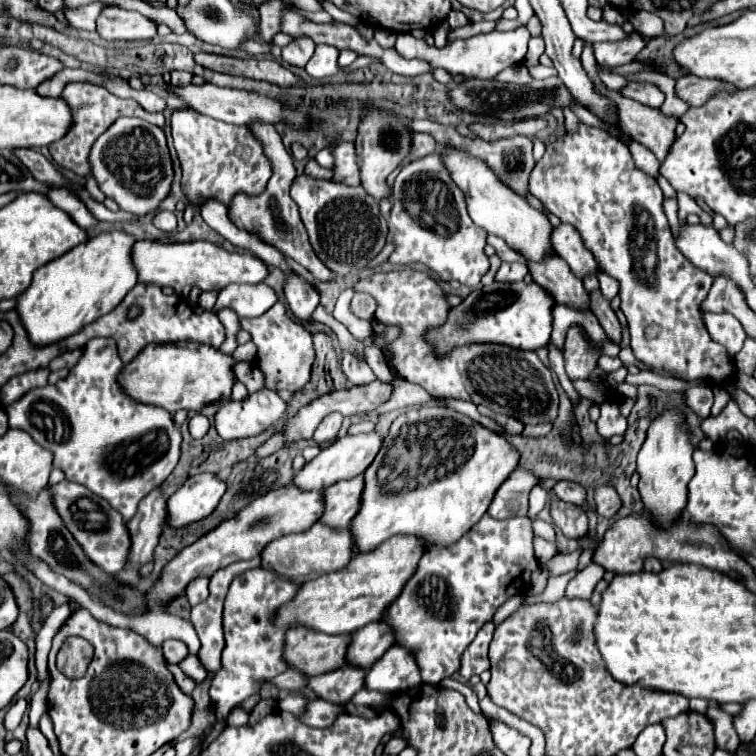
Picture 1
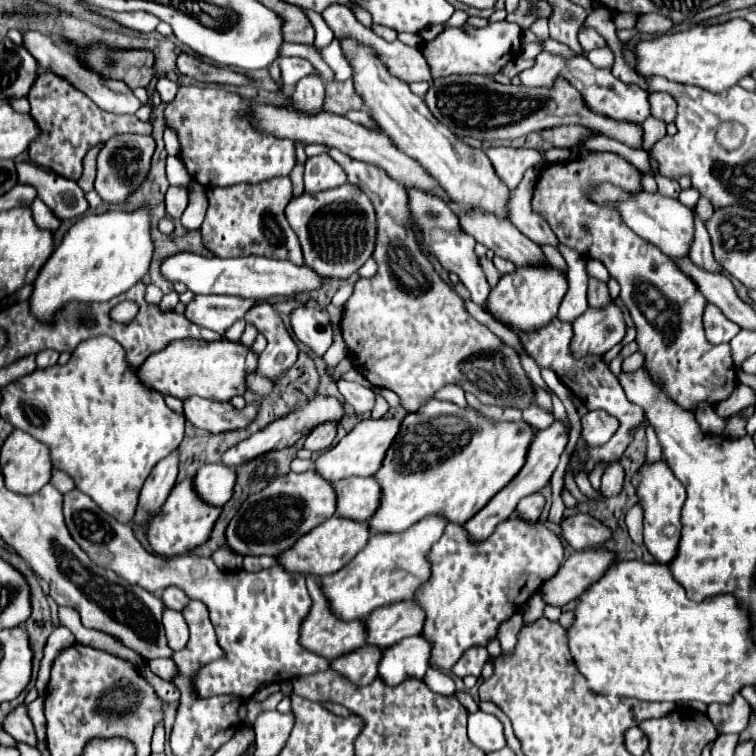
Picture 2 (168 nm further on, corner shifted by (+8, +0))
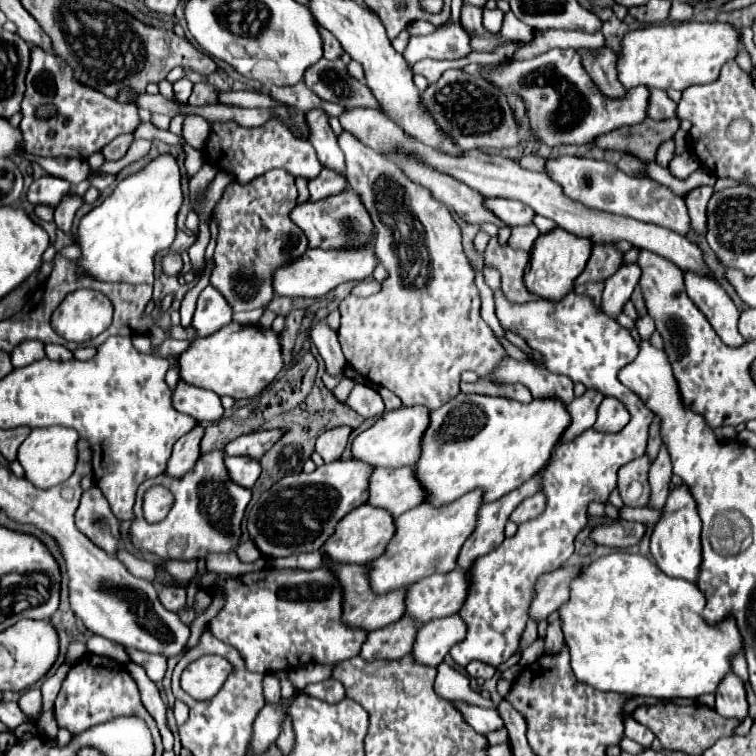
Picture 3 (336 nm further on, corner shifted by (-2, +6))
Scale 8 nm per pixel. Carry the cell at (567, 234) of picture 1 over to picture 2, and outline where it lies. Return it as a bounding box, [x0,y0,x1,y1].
[506,169,558,245]

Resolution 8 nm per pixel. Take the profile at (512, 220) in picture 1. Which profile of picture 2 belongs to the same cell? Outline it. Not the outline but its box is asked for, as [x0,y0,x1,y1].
[340,37,508,217]

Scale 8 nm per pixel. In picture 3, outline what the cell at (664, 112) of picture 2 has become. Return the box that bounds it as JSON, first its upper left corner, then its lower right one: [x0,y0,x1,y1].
[648,91,678,121]

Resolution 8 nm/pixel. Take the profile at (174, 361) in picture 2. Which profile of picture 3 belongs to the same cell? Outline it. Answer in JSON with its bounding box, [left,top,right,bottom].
[176,323,284,399]

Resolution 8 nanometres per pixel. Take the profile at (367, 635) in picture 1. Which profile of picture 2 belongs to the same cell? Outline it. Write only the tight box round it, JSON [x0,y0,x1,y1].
[364,599,426,649]

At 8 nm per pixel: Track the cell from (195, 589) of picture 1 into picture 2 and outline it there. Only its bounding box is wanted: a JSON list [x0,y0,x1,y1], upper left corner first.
[162,589,188,611]

